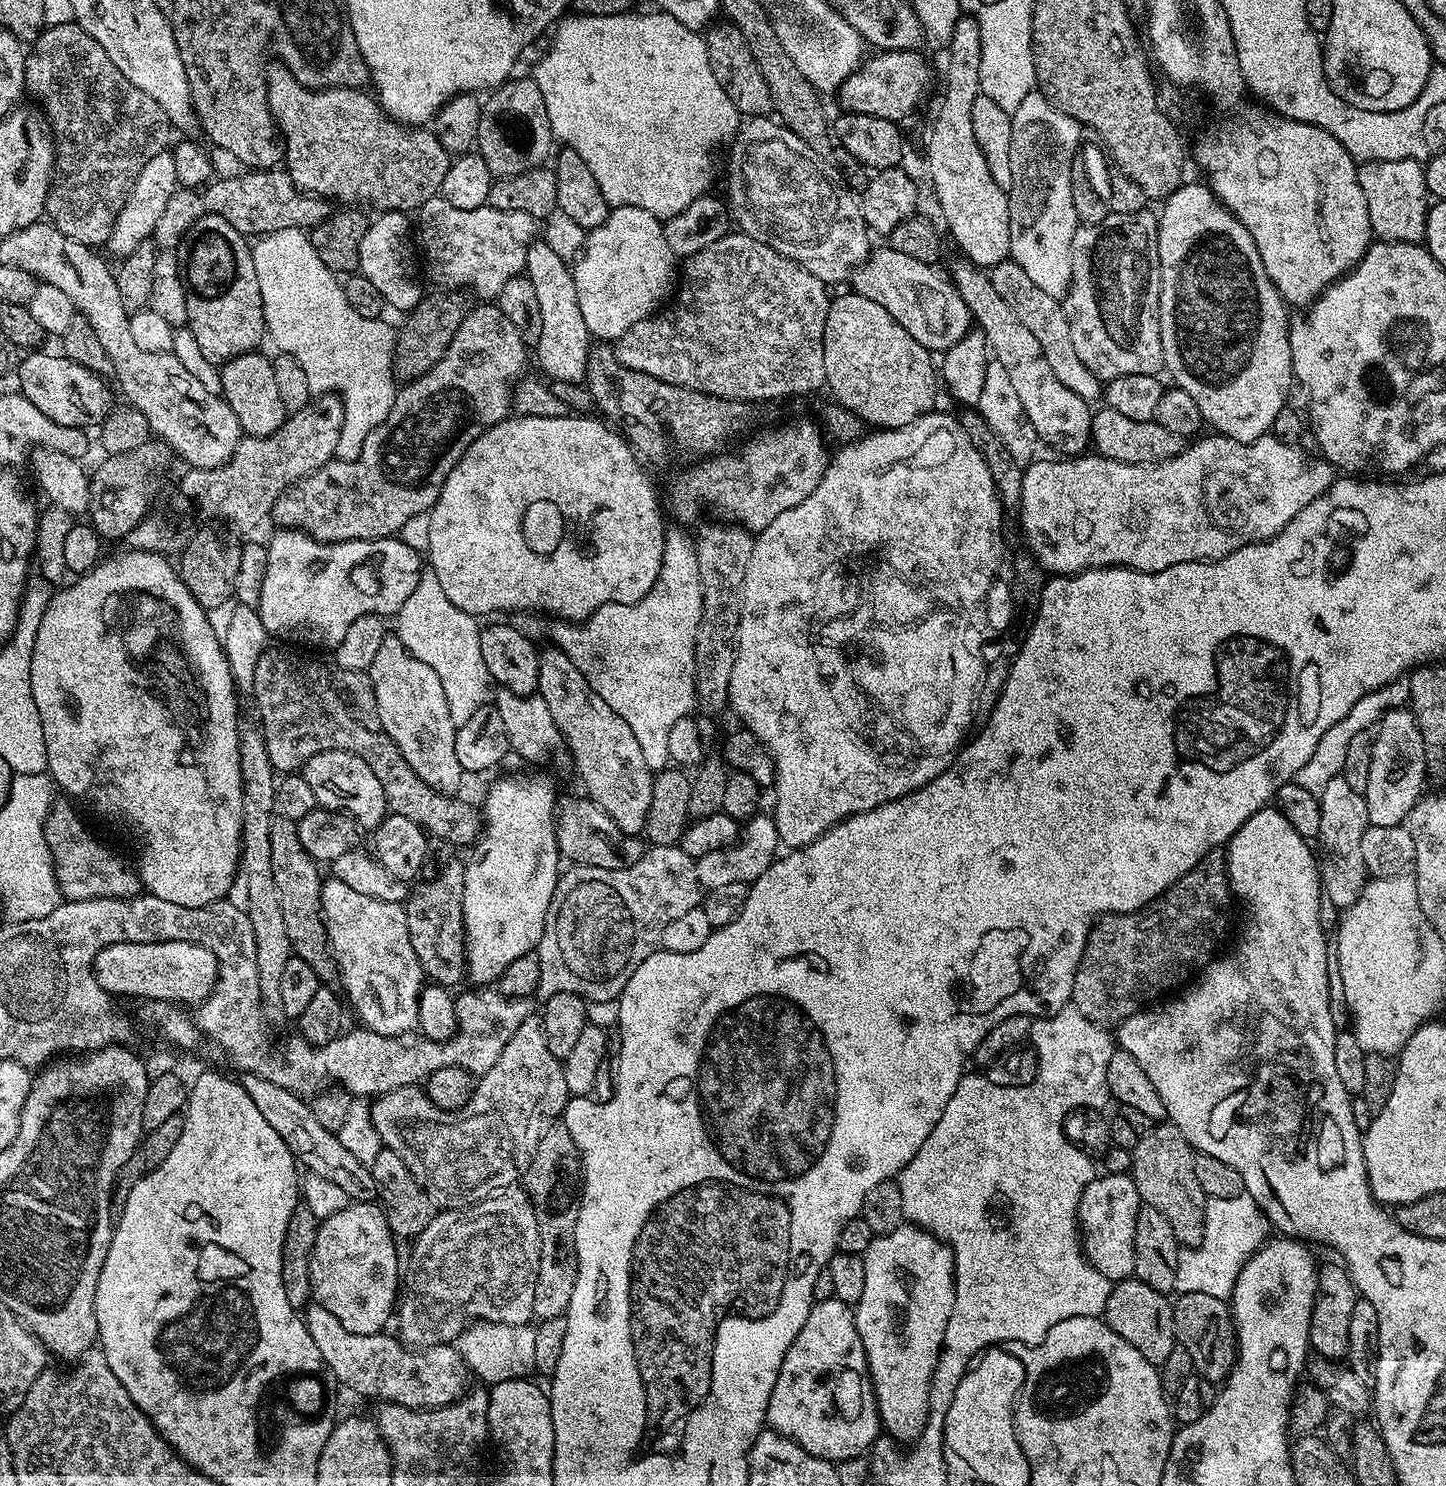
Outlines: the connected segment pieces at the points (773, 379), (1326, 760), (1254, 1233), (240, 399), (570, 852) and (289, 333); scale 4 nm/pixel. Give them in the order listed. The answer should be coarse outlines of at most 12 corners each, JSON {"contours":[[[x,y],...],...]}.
{"contours":[[[743,234],[683,261],[628,368],[723,400],[826,384],[814,274]],[[1407,678],[1358,698],[1334,722],[1295,783],[1323,786],[1343,773],[1346,750],[1359,732],[1405,707]],[[1252,1196],[1205,1199],[1198,1294],[1228,1284],[1269,1236]],[[244,352],[220,368],[220,391],[244,436],[283,426],[272,361]],[[587,798],[561,799],[555,825],[572,866],[618,870],[646,851]],[[307,231],[251,245],[267,339],[337,394],[335,457],[389,416],[396,333]]]}

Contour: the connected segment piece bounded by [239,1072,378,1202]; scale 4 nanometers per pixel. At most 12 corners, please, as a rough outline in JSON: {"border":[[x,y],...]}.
{"border":[[243,1073],[258,1114],[308,1172],[377,1199],[369,1165],[314,1118],[305,1097]]}

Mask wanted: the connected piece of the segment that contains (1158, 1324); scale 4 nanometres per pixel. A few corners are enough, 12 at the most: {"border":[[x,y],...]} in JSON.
{"border":[[1115,1281],[1102,1319],[1151,1364],[1178,1345],[1172,1300]]}

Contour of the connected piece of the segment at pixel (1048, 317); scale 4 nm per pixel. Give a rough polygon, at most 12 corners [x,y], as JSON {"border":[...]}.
{"border":[[1007,258],[994,290],[1038,338],[1054,378],[1089,402],[1102,382],[1074,354],[1063,303]]}

